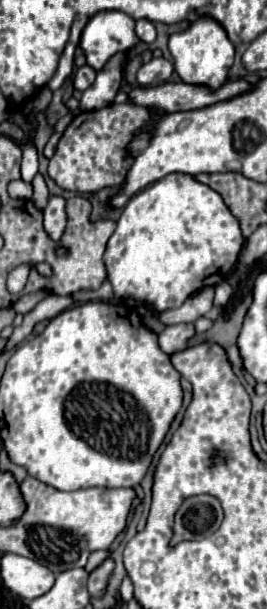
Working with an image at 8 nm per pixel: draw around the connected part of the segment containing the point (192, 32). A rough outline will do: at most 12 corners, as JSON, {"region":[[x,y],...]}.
{"region":[[210,17],[172,35],[176,73],[220,89],[234,45]]}

